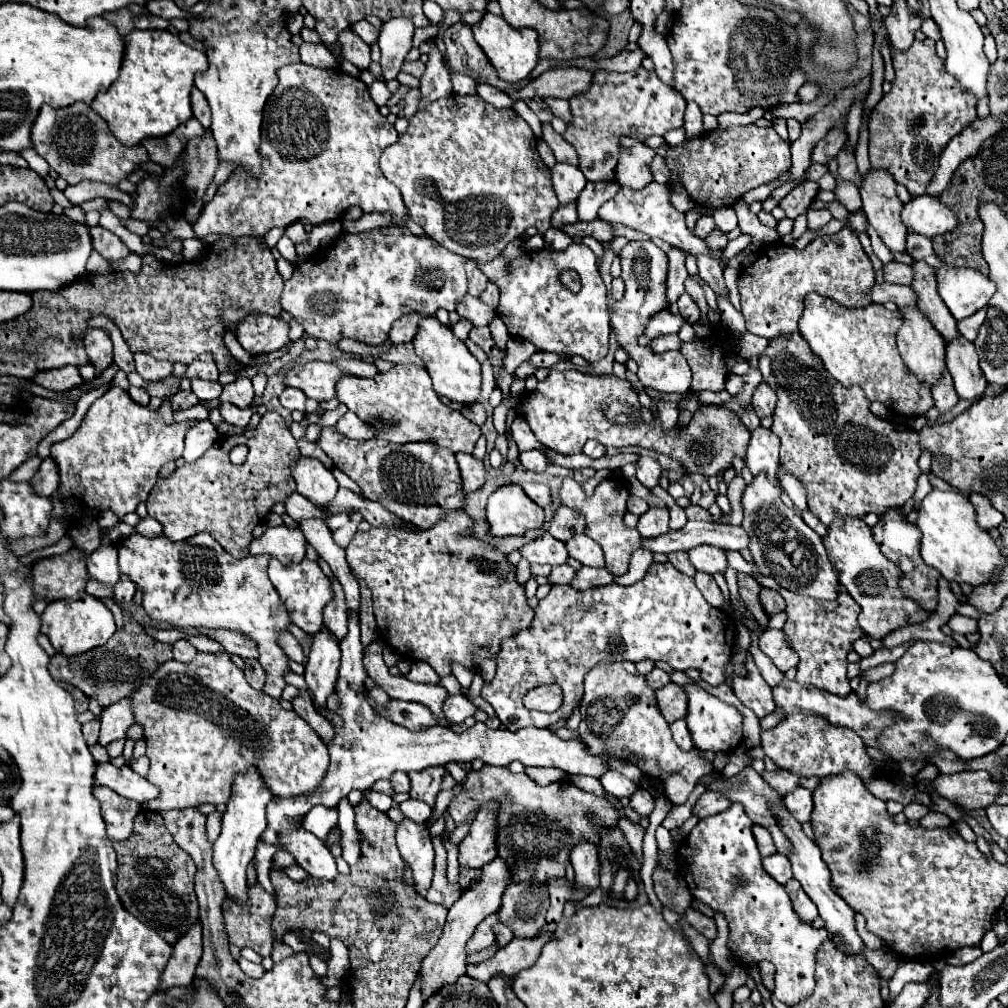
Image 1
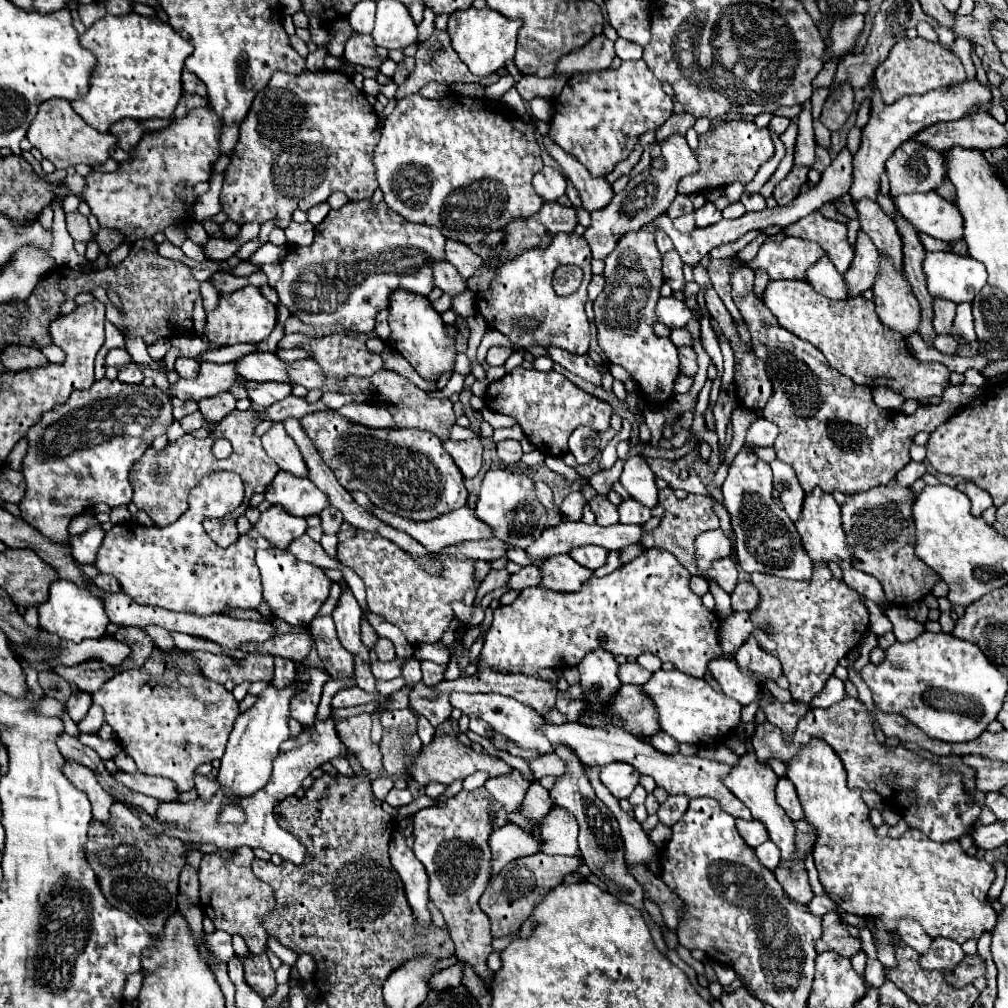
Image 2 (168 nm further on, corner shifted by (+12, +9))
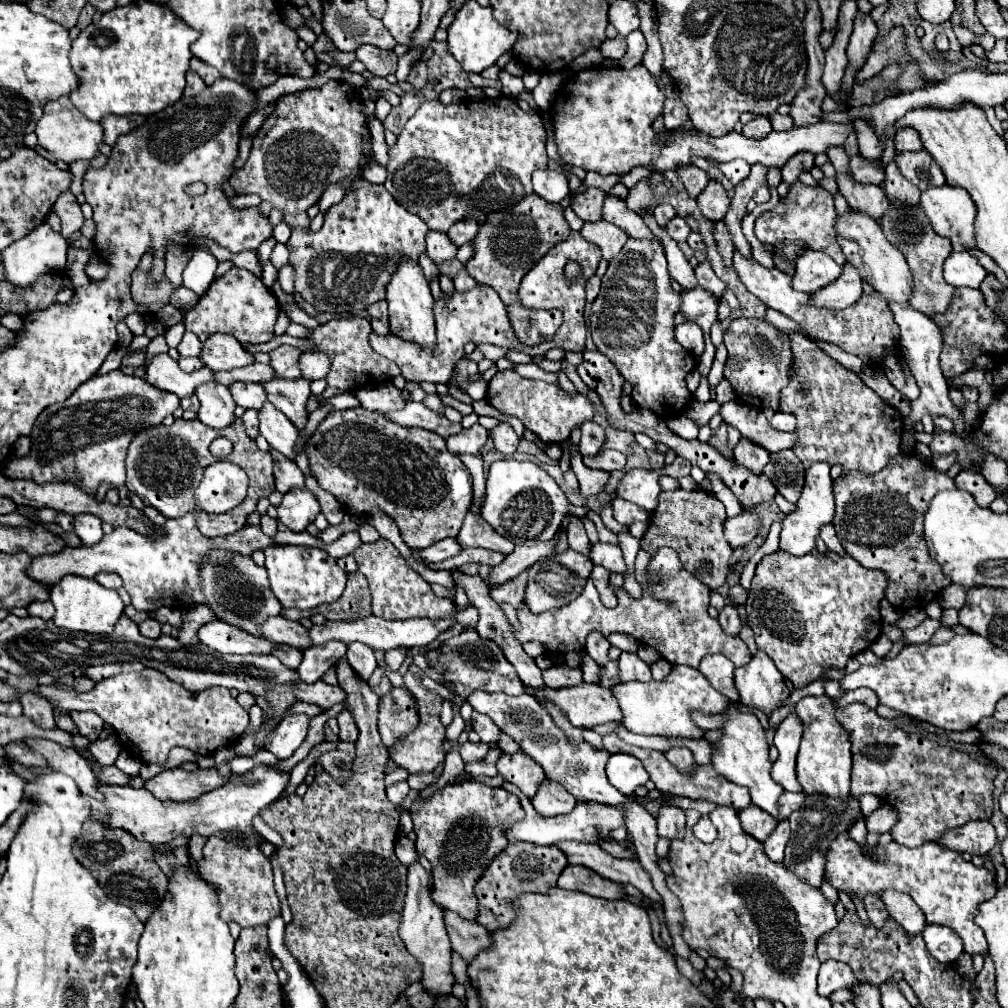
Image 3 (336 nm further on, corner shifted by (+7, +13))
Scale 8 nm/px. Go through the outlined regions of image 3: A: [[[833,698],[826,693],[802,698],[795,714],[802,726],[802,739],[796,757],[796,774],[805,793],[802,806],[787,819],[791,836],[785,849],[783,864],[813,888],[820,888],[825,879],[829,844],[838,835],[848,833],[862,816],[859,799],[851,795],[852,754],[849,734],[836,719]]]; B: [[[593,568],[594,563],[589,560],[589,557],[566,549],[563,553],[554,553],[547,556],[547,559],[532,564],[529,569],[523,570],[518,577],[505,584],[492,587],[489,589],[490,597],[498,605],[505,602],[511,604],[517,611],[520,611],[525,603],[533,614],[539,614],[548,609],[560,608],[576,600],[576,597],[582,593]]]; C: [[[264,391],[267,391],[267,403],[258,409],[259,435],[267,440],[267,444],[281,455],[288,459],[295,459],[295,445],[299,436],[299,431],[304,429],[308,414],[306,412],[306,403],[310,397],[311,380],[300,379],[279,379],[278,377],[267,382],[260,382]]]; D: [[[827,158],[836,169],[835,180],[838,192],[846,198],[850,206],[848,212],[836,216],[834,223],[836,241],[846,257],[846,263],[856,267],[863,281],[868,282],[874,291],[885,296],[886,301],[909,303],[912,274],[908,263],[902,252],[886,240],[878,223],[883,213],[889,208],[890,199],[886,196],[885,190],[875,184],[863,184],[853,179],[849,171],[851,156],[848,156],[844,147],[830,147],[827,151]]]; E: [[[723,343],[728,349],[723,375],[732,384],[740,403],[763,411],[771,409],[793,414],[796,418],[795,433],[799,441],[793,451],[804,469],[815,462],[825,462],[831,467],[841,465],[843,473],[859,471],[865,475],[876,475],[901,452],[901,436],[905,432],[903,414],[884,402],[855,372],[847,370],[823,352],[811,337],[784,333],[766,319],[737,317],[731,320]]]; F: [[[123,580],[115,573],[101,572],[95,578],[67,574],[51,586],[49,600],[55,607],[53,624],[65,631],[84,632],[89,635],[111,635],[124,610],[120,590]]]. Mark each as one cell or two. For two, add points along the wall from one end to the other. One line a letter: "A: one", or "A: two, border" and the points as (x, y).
A: two, border (805, 795), (818, 793), (839, 798), (846, 798), (850, 795)
B: two, border (528, 569), (523, 589), (523, 602)
C: two, border (267, 401), (269, 400), (273, 403), (299, 430)
D: two, border (850, 208), (864, 211), (877, 221)
E: two, border (788, 334), (792, 366), (788, 382), (780, 391), (779, 410)
F: two, border (94, 579), (105, 587), (119, 591)

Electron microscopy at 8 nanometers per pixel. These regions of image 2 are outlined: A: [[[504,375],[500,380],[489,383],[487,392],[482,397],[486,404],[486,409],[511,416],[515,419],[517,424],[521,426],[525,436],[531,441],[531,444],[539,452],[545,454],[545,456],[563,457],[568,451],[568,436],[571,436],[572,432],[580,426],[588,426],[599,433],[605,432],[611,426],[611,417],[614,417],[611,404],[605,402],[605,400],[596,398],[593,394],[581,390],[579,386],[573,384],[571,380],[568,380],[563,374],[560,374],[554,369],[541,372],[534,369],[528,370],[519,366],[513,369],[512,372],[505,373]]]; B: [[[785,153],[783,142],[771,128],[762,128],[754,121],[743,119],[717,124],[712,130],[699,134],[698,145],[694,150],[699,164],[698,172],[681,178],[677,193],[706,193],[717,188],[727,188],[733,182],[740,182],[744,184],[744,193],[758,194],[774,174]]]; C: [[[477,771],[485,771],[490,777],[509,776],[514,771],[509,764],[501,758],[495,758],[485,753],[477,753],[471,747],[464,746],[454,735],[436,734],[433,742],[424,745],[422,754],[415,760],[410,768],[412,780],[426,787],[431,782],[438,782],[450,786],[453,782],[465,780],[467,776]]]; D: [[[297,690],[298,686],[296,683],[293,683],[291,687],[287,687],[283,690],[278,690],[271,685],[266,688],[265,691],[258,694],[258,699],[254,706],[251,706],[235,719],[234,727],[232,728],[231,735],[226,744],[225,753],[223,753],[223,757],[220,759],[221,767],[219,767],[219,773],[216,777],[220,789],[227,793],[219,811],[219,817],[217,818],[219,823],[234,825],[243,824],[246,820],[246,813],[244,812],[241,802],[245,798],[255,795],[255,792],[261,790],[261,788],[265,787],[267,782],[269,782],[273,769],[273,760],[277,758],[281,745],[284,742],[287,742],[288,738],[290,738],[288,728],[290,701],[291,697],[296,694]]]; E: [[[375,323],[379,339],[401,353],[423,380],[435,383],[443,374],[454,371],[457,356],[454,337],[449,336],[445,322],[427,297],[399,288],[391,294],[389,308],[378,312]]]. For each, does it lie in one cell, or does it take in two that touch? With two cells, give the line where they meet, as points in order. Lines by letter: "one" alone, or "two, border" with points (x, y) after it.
A: one
B: two, border (769, 128), (768, 132), (773, 142), (774, 153), (744, 185)
C: one
D: one
E: two, border (388, 309), (387, 321), (390, 331), (386, 341)

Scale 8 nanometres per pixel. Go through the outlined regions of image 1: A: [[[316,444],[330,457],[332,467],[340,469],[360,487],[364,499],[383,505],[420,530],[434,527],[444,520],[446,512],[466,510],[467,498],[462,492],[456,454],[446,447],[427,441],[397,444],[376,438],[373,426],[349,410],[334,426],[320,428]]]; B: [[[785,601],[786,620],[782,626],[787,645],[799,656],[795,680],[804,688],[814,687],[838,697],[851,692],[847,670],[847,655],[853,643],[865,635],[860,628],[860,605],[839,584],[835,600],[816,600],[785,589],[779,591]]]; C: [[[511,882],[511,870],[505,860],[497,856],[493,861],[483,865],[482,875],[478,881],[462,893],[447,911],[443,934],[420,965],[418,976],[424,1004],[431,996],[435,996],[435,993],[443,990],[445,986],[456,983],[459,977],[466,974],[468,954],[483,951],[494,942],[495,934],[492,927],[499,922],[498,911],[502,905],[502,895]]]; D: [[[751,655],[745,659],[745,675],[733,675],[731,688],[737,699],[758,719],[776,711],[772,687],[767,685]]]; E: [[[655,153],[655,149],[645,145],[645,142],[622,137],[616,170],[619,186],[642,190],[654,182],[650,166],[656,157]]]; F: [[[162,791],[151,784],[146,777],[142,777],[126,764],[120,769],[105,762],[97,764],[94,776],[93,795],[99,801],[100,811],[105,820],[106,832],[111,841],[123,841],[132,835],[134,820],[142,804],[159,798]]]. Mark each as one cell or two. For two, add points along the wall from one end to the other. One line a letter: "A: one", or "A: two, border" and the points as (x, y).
A: two, border (333, 427), (350, 438), (375, 438)
B: one
C: two, border (497, 914), (494, 913), (486, 917), (476, 927), (464, 944), (464, 949), (468, 953)
D: one
E: one
F: two, border (94, 782), (96, 781), (107, 786), (121, 796), (141, 804)

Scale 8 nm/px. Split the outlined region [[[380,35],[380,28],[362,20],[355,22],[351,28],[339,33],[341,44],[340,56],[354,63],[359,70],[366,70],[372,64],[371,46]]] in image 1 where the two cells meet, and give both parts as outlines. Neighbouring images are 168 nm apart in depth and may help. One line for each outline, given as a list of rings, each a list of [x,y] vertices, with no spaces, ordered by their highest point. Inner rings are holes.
[[[362,20],[355,22],[351,28],[358,37],[361,37],[365,43],[368,45],[373,45],[376,41],[378,42],[378,37],[380,35],[380,28],[375,27],[375,25],[369,23],[369,21]]]
[[[352,29],[339,33],[338,41],[341,44],[340,56],[354,63],[359,70],[366,70],[372,64],[371,46]]]

